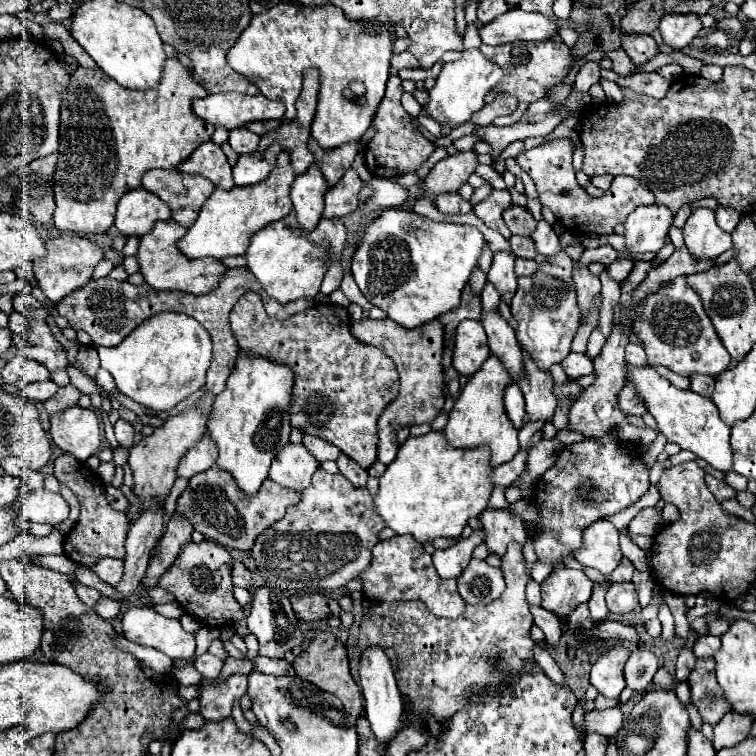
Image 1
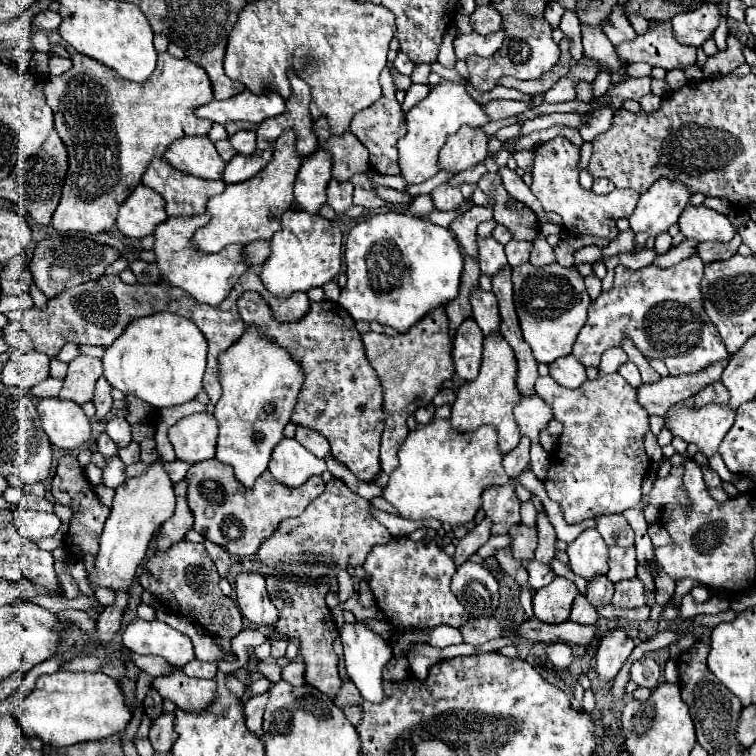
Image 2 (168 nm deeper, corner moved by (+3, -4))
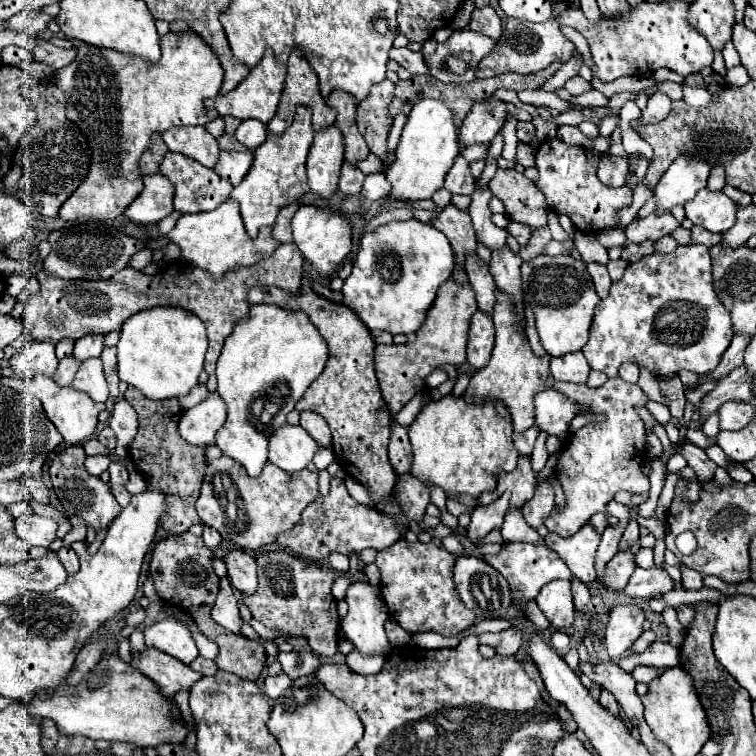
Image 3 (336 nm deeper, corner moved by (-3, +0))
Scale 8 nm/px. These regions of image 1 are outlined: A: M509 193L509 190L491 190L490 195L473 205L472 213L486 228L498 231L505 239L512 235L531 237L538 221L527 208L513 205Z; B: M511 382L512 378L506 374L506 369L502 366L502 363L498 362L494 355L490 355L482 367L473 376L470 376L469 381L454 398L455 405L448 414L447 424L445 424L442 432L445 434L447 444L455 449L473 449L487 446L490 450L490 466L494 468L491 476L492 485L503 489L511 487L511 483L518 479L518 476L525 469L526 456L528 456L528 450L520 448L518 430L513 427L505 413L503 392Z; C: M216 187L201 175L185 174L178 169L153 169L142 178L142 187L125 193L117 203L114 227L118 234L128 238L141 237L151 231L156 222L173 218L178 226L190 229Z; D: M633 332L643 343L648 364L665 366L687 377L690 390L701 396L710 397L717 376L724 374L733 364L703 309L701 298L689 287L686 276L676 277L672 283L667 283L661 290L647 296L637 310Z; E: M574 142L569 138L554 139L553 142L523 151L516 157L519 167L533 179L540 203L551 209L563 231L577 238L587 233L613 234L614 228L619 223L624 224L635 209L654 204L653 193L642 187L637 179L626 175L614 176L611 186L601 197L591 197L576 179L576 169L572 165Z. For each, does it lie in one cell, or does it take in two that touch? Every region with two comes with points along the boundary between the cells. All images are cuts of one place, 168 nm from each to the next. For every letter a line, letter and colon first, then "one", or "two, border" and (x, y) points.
A: two, border (511, 203), (502, 212), (502, 219), (512, 234)
B: two, border (519, 447), (509, 460), (494, 468)
C: two, border (142, 185), (165, 203), (171, 217)
D: two, border (688, 378), (693, 373), (709, 374), (715, 378)
E: one

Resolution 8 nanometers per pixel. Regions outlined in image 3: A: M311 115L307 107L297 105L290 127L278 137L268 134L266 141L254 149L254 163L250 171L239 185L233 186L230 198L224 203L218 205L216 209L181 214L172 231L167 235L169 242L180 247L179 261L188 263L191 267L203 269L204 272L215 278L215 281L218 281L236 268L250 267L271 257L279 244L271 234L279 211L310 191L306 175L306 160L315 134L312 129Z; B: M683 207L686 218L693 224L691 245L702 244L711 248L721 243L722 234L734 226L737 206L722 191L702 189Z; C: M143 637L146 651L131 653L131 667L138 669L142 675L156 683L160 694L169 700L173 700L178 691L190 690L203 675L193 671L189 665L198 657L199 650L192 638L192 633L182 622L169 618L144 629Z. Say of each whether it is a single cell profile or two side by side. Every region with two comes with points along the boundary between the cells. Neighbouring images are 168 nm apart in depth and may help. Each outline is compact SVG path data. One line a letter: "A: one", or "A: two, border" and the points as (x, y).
A: two, border (229, 198), (238, 203), (243, 228), (251, 238), (263, 227), (271, 226)
B: two, border (693, 225), (698, 224), (711, 232), (721, 234)
C: two, border (147, 648), (158, 648), (188, 665)

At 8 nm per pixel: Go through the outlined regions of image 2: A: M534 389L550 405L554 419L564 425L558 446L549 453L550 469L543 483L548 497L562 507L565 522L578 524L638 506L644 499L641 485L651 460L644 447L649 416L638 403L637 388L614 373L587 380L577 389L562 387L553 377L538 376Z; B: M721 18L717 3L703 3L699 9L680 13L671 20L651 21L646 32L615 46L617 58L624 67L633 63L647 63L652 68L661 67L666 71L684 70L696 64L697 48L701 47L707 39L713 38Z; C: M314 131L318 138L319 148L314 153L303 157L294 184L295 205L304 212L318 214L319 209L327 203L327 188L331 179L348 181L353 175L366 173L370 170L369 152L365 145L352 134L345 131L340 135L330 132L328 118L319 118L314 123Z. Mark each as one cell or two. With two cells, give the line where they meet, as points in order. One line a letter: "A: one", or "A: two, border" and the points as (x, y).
A: one
B: two, border (671, 20), (673, 35), (680, 42), (697, 47)
C: two, border (319, 148), (326, 149), (330, 154), (330, 174), (333, 178)

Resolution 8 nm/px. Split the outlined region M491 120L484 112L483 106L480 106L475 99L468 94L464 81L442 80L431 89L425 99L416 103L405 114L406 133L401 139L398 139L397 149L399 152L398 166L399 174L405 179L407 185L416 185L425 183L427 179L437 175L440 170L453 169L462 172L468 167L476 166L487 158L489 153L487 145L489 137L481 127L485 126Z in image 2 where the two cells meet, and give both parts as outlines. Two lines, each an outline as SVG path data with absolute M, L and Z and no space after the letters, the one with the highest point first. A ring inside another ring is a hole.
M442 80L431 89L425 99L416 103L405 114L406 133L398 139L399 174L407 185L425 183L441 170L439 151L446 143L449 135L460 130L460 127L483 127L491 120L475 99L468 94L464 81Z
M463 126L454 135L449 135L439 151L441 170L453 169L462 172L476 166L487 158L489 137L481 127Z

